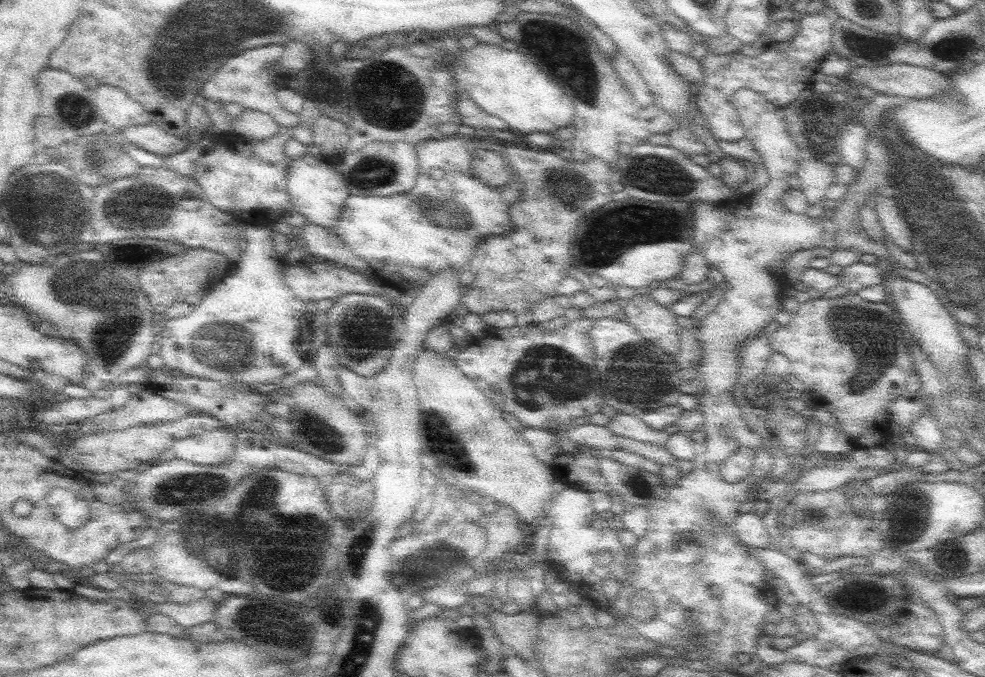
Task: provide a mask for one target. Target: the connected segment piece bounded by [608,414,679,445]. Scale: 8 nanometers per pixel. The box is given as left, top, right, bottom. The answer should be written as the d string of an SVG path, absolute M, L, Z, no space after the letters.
M616 414L610 418L608 428L618 436L633 438L640 442L649 442L657 445L665 445L668 439L679 431L679 426L674 423L664 430L650 428L644 422L643 417L636 418L632 414Z

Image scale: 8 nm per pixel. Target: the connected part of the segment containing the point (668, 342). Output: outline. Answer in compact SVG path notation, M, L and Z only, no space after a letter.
M634 296L620 304L624 308L624 319L638 329L640 336L674 358L681 339L679 316L670 307L658 304L652 296Z

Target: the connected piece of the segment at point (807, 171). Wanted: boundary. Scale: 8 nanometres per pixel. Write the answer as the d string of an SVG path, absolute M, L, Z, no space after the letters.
M802 158L795 174L799 177L800 188L811 205L824 201L830 184L837 183L835 167L821 160Z

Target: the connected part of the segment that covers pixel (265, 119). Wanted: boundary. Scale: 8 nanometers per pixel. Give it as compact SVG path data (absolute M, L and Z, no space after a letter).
M243 110L231 115L232 131L245 137L262 141L278 133L278 122L271 114L259 110Z

